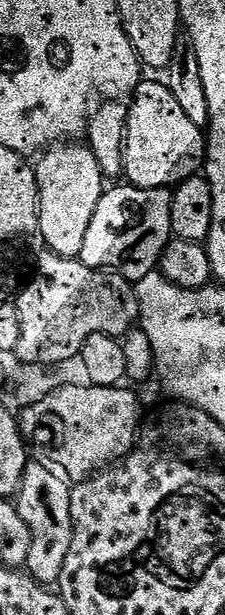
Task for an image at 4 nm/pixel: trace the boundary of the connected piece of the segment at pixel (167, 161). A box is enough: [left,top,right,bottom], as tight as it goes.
[123,81,207,190]

